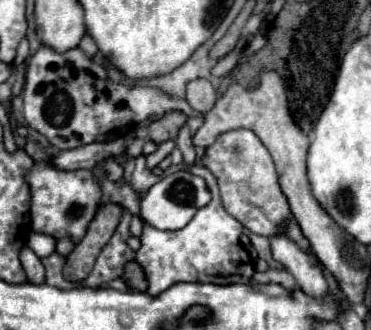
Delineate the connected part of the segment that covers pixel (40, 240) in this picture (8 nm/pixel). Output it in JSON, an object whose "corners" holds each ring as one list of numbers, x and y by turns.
{"corners":[[31,232,29,238,27,238,27,246,39,256,39,258,45,258,49,254,55,252,55,240,51,236,45,236,45,234,35,234]]}

